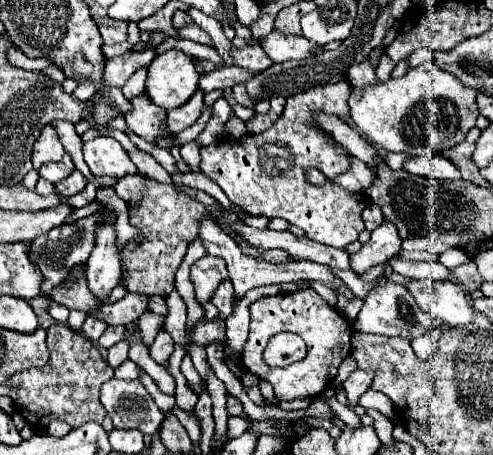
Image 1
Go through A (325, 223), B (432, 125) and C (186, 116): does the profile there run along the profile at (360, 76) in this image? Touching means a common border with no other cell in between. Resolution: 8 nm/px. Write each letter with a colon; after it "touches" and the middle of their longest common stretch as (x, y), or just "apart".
A: touches (348, 81)
B: touches (364, 86)
C: apart

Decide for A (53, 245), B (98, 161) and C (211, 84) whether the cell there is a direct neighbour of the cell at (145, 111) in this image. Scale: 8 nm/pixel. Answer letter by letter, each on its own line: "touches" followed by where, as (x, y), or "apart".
A: apart
B: apart
C: apart

